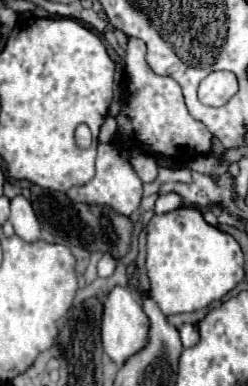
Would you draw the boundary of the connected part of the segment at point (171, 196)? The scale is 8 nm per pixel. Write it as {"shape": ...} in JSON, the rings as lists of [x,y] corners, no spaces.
{"shape":[[[169,192],[169,194],[161,194],[155,202],[155,214],[165,214],[171,210],[177,210],[185,204],[185,200],[177,194],[177,192]]]}

